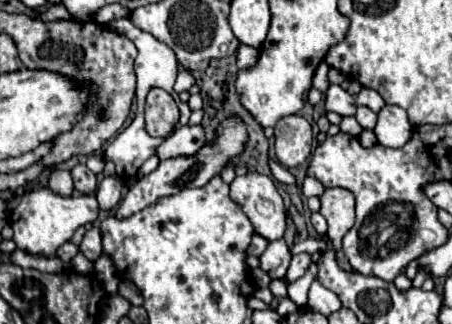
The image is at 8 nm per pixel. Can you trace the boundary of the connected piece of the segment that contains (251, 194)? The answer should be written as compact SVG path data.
M257 172L239 176L231 182L229 196L245 210L247 218L253 222L255 234L269 242L283 238L285 208L271 178Z

